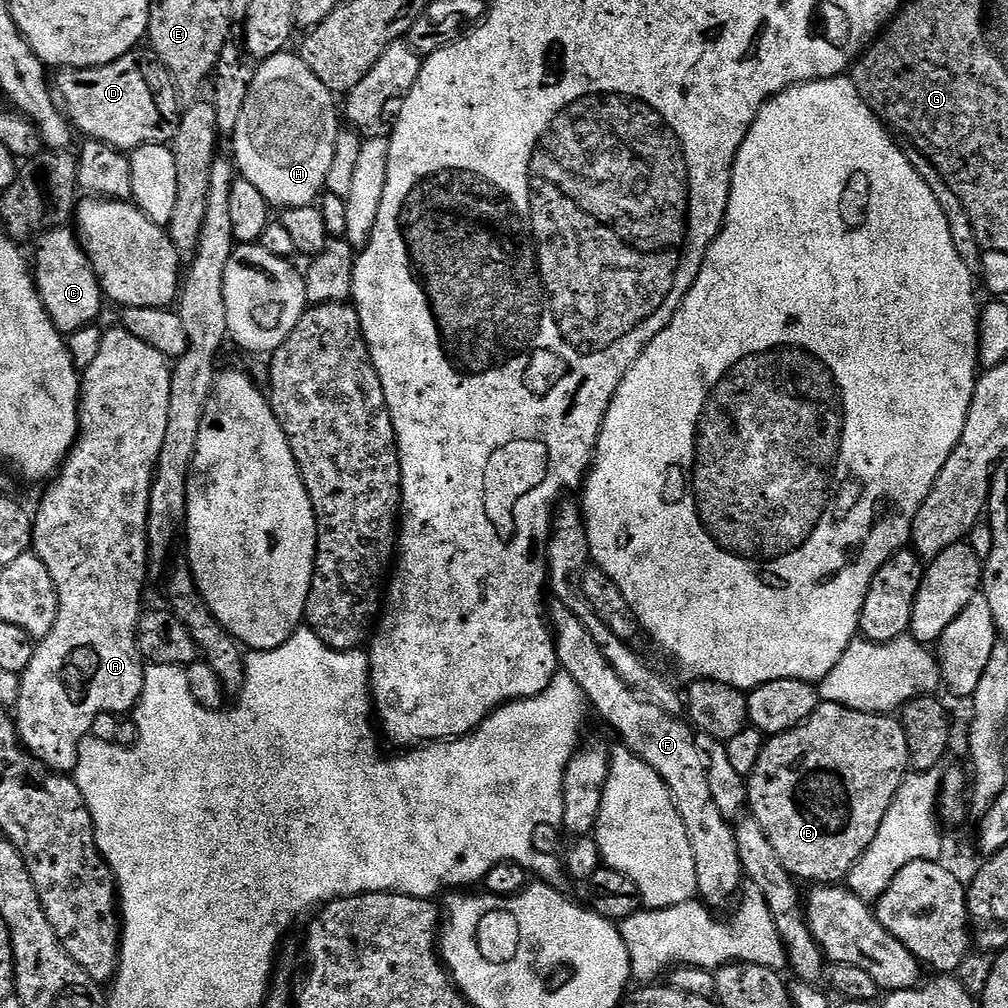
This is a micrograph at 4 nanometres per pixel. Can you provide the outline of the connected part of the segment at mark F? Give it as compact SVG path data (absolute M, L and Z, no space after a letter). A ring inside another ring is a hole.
M557 603L554 608L550 612L550 627L556 641L557 665L568 672L570 678L574 678L574 682L584 691L584 698L591 711L596 711L620 735L619 743L650 765L670 790L690 838L699 899L713 910L724 908L728 903L731 905L742 888L736 833L718 806L714 806L706 756L700 750L697 737L692 737L693 731L683 719L669 716L658 706L633 694L626 682L618 678L614 666L606 662L602 650L598 650L598 642L590 638L590 632L581 620L562 604Z

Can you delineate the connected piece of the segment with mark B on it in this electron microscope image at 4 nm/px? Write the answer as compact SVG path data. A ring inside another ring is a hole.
M821 702L814 712L796 728L773 735L765 743L762 754L758 758L758 766L754 766L752 775L746 780L748 786L747 807L750 809L751 816L758 822L758 826L762 826L770 846L774 846L774 854L778 854L782 866L792 877L800 882L813 880L811 883L816 886L836 886L847 881L851 868L862 858L867 847L870 846L870 842L874 841L874 836L878 833L878 828L882 825L882 820L885 818L887 810L890 809L890 804L894 801L899 786L902 785L904 777L909 772L907 734L904 733L904 726L895 715L859 712L858 710L850 710L846 706Z

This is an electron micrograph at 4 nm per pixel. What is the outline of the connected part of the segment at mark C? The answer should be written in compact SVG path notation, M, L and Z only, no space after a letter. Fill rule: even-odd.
M71 227L51 228L35 241L34 283L50 322L61 334L91 328L100 316L106 297L92 269L92 263L81 247L77 233Z

